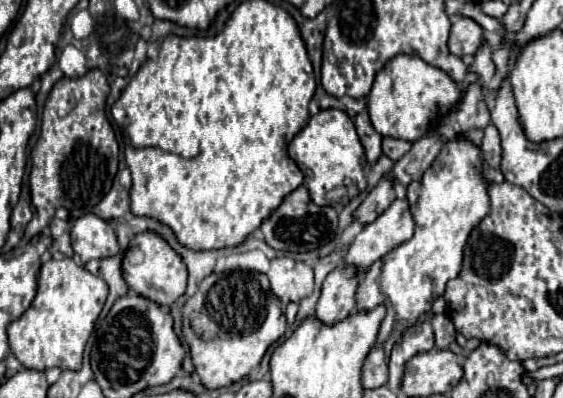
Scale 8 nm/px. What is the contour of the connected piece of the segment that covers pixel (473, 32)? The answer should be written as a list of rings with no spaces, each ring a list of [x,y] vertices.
[[[461,17],[459,21],[453,23],[449,37],[449,51],[453,55],[457,57],[475,55],[481,43],[483,43],[483,29],[479,23],[475,23],[469,17]]]

